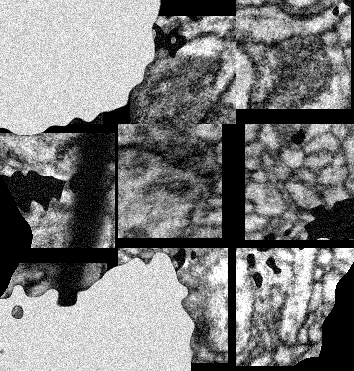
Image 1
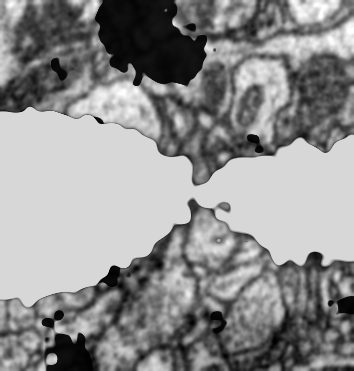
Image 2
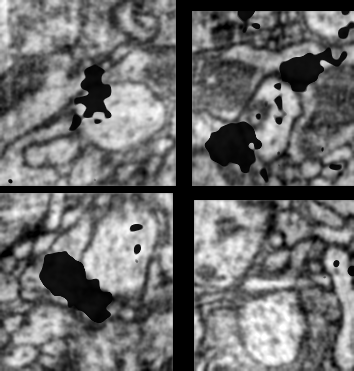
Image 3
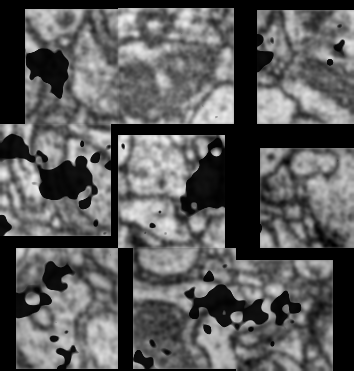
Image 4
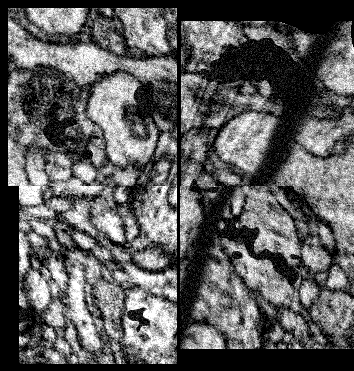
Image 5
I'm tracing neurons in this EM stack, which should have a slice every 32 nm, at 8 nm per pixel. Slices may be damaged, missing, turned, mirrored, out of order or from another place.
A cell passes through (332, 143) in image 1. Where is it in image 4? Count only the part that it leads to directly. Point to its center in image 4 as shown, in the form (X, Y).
(251, 280)

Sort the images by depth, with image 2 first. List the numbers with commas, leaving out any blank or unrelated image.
2, 5, 4, 3, 1

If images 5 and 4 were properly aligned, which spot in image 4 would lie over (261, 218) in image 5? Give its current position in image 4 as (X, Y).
(150, 163)

